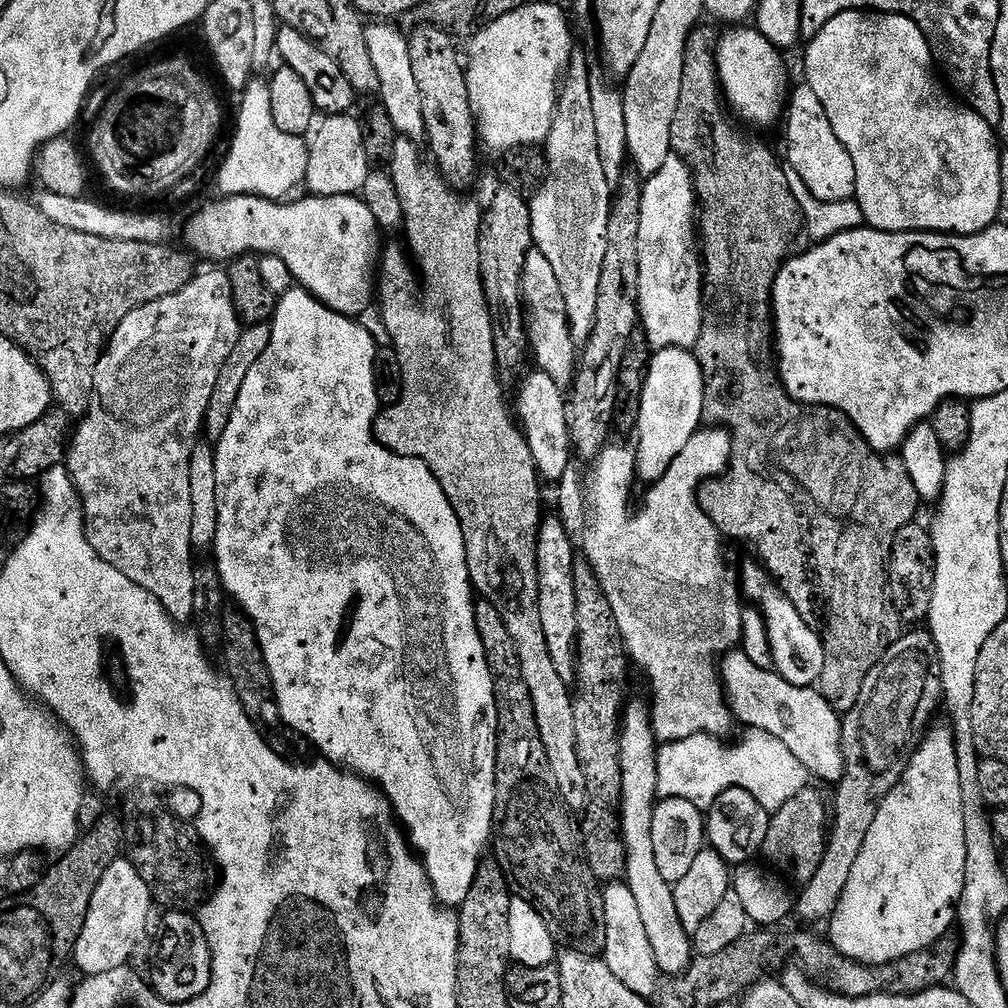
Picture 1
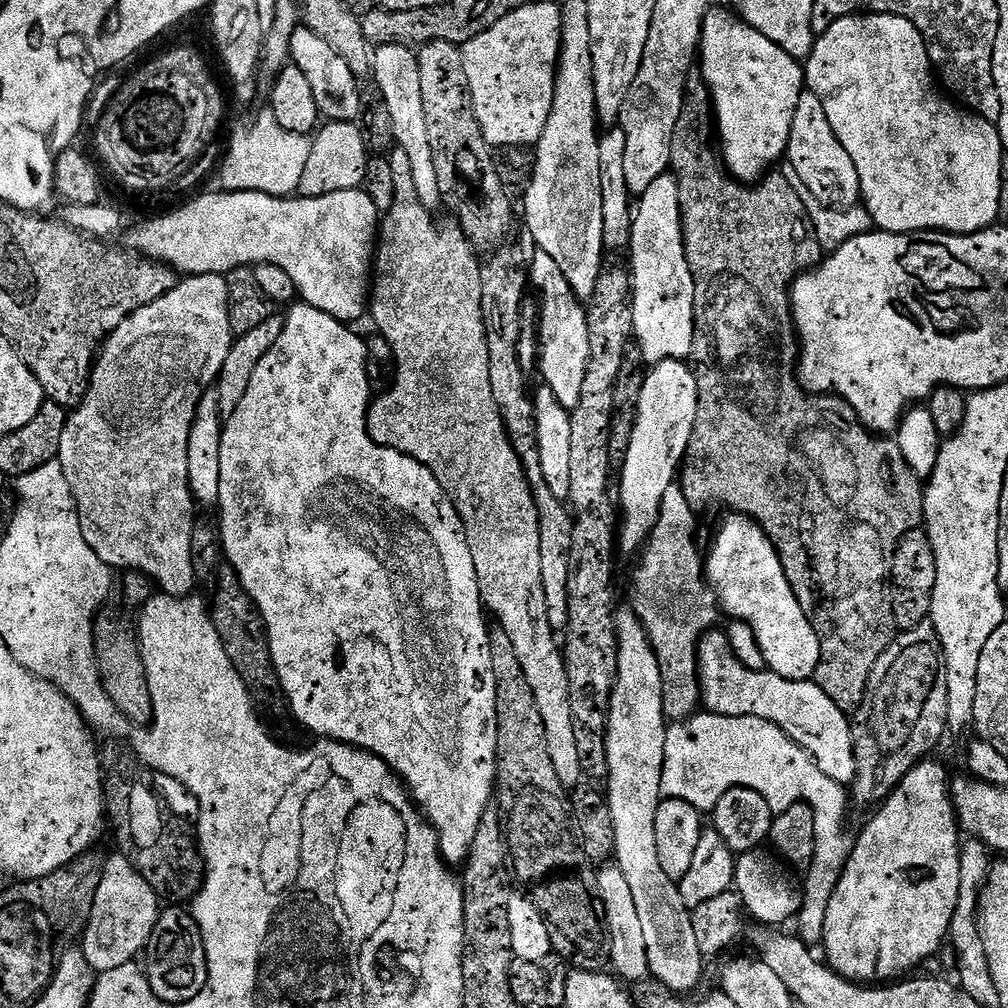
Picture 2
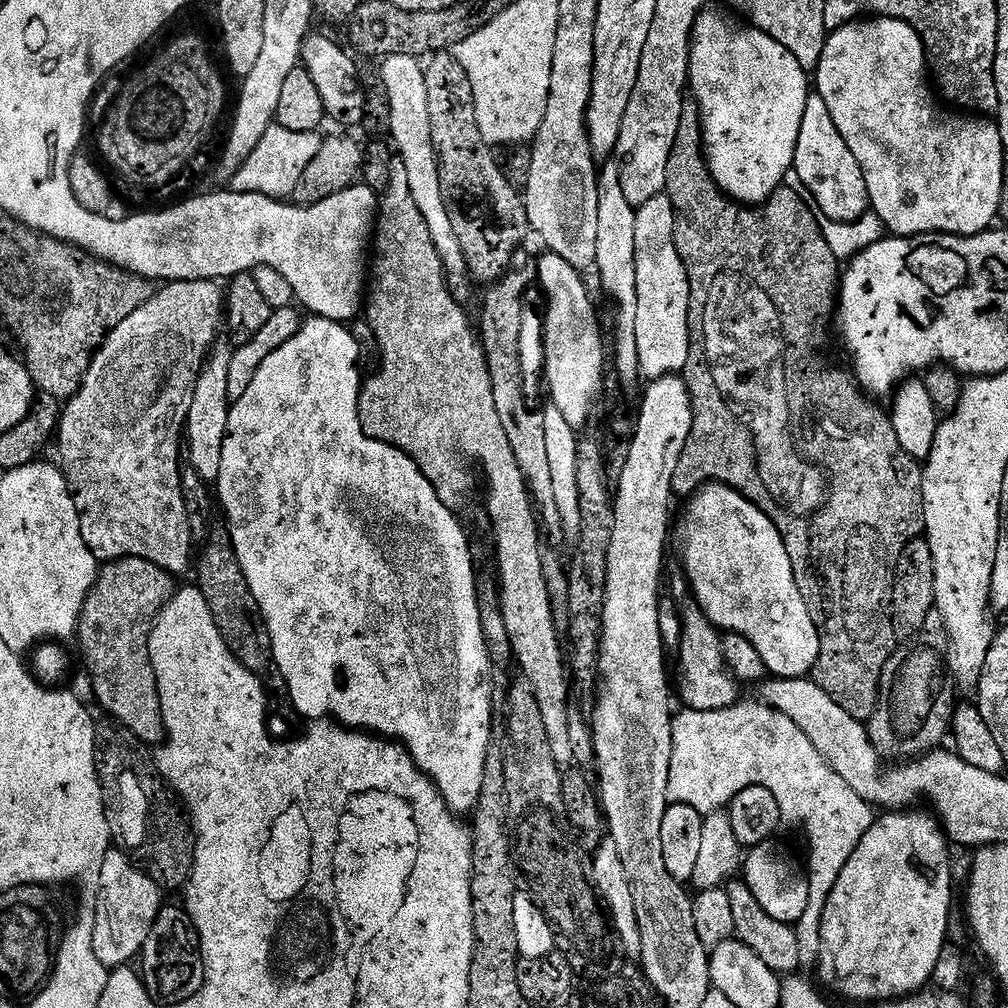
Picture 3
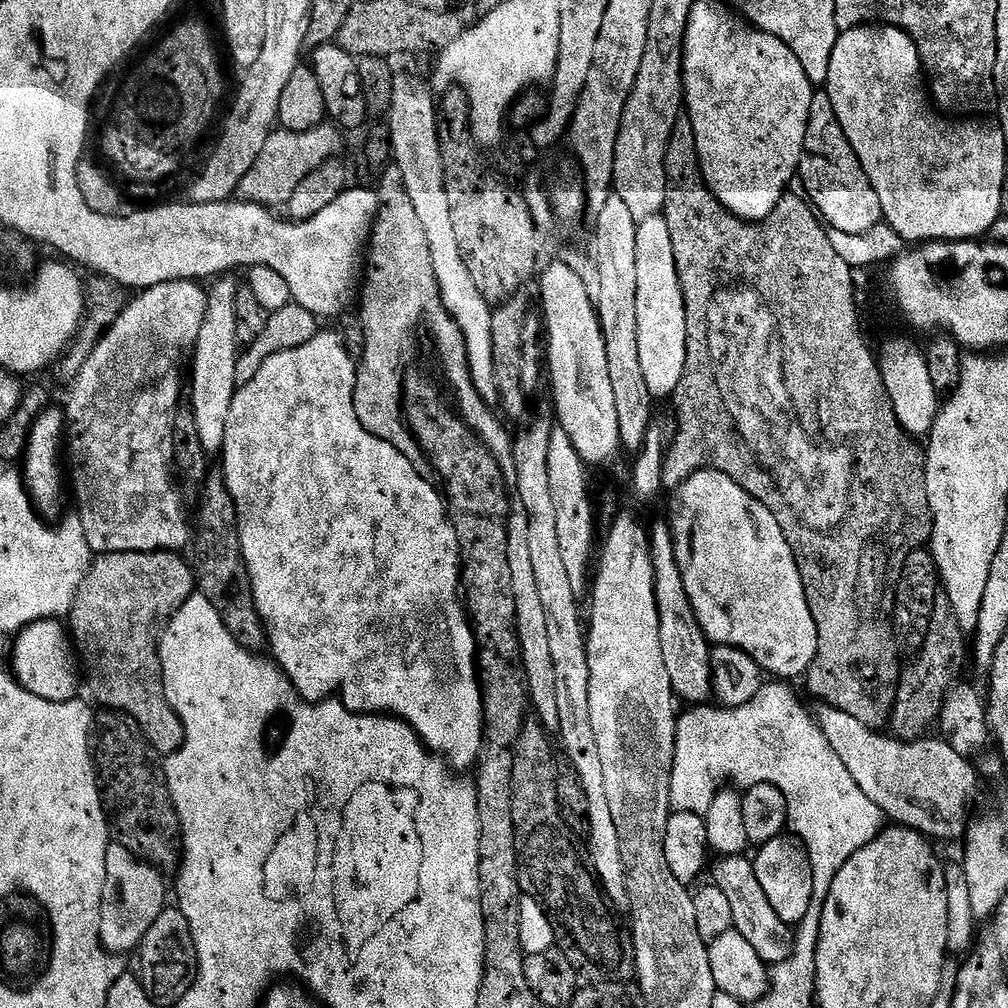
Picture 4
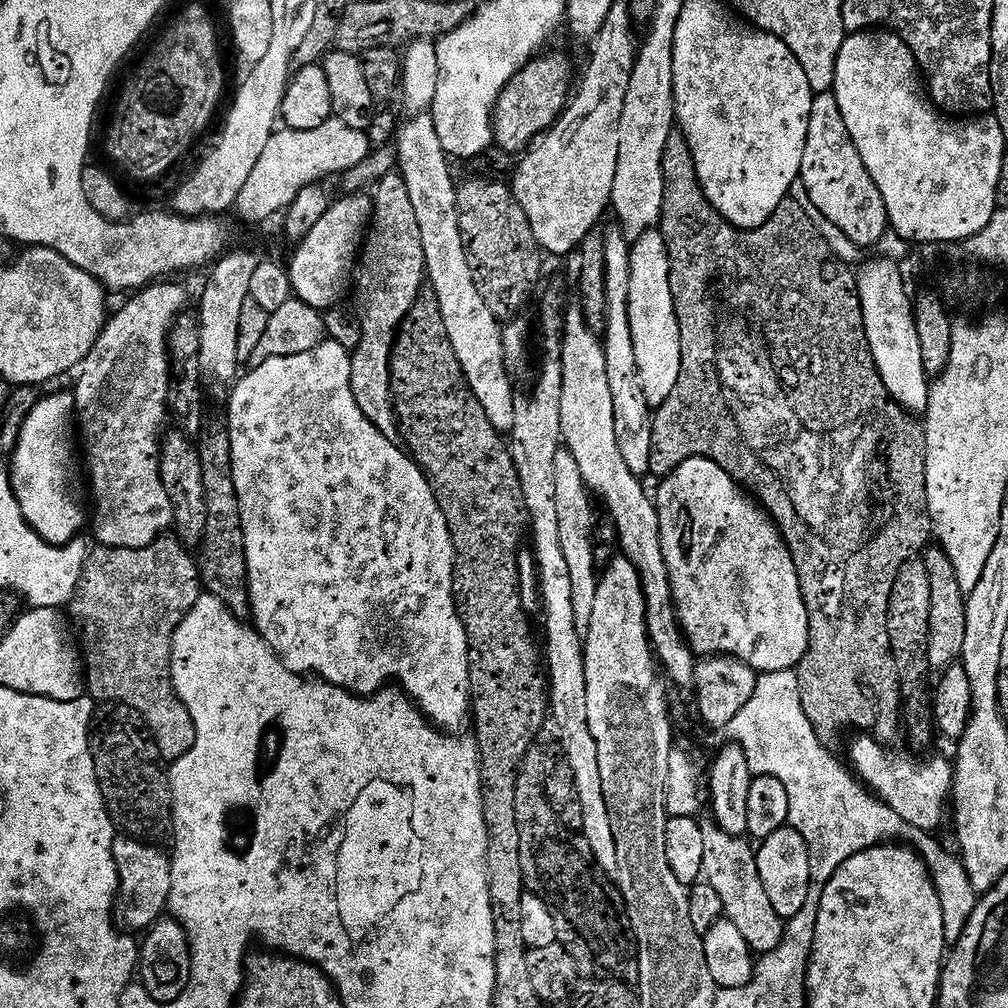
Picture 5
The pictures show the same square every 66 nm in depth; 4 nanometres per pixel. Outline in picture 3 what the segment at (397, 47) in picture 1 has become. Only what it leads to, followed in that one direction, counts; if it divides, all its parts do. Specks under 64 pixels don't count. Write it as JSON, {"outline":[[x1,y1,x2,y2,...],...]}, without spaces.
{"outline":[[398,54,383,57,380,68,379,83,386,86,386,94,390,94,390,137,394,145,395,155,406,162,406,179,410,181,410,194,414,194,414,202,422,218,426,218,426,226,430,230,430,238,434,238,434,250,442,260,444,274,448,277,448,287,457,294,463,294,470,285,466,258,462,254,462,246,458,246,458,237,454,234,454,226,450,222,450,214,446,214,446,202,442,202,442,186,438,182,438,162,434,154,434,142,430,138,430,109,426,103,426,78,424,64,417,57]]}

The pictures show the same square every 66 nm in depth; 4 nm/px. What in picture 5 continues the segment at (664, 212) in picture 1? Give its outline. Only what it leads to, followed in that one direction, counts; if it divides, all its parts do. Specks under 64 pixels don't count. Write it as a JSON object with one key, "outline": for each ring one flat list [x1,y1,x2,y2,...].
{"outline":[[658,230,642,234,631,241,630,247,630,334,634,334,634,355,638,358,638,374,642,374,642,390,646,393,648,407,655,410,664,405,666,398,670,398,674,386,678,386,678,374,682,374,680,331,674,310,674,294,670,294,670,258,666,242]]}

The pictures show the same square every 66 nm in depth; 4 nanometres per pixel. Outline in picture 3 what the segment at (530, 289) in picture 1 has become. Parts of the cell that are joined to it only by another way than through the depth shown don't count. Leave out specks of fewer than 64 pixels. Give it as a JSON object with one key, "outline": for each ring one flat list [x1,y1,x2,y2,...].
{"outline":[[545,251,544,257,539,257,538,260,538,284,544,287,544,296,548,299,548,313,544,316,544,376,548,379,548,392,552,395,550,398,550,404,557,407,562,412,566,421,569,422,570,426,577,430,583,430,588,424,588,419,592,416,592,411,596,408,596,403,600,400,600,391,604,388,604,342,600,338,600,324,596,321,596,308,592,305,592,296,588,293,588,288,584,285,584,280,579,269,576,269,568,262,566,258,562,258,558,254,553,252]]}

